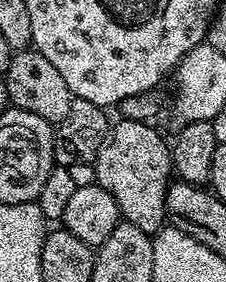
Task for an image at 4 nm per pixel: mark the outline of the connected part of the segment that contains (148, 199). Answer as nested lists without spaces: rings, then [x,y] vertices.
[[[119,120],[116,126],[114,123],[93,163],[95,181],[117,200],[122,221],[137,224],[141,232],[152,236],[167,222],[167,187],[173,181],[171,147],[168,139],[163,139],[153,127],[151,122]]]

